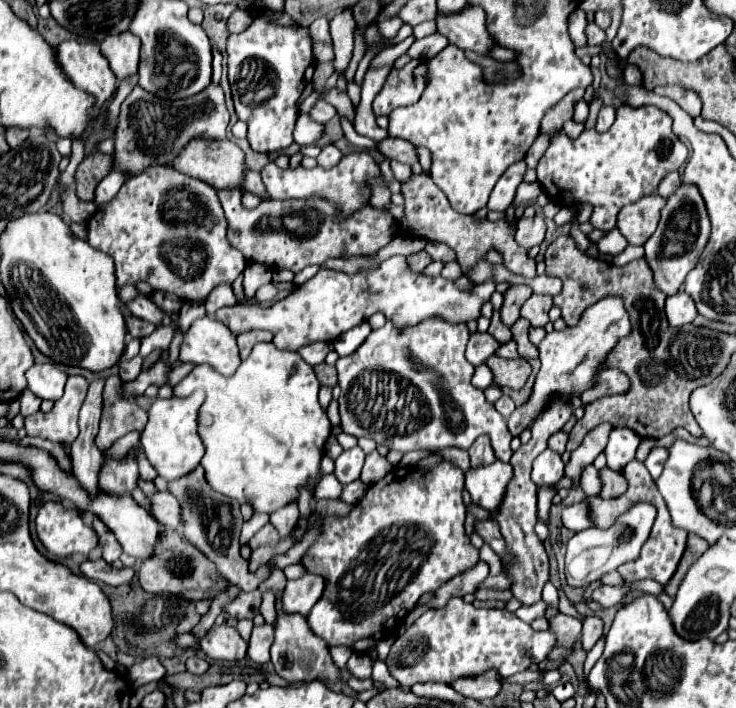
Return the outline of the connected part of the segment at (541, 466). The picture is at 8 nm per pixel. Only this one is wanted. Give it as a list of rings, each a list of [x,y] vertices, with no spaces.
[[[545,449],[533,463],[531,471],[531,481],[541,487],[541,485],[553,485],[563,477],[563,461],[561,455],[557,455],[551,449]]]

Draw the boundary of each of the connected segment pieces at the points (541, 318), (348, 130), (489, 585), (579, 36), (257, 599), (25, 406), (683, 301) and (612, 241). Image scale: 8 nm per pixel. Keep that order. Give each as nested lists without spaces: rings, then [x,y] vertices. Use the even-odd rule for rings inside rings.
[[[533,294],[520,310],[520,316],[526,318],[531,327],[544,327],[550,322],[548,312],[553,306],[553,298],[548,295]]]
[[[345,117],[340,118],[341,127],[344,131],[346,139],[356,148],[359,149],[376,149],[377,143],[367,137],[359,135],[355,130],[351,122]]]
[[[499,573],[497,577],[487,577],[477,589],[511,589],[511,577]]]
[[[575,9],[571,15],[569,15],[569,33],[571,33],[571,39],[575,43],[575,47],[581,47],[585,45],[585,27],[587,27],[587,19],[585,19],[585,11],[583,9]]]
[[[239,591],[233,601],[223,605],[223,613],[235,619],[253,619],[259,613],[261,605],[261,591]]]
[[[25,389],[21,395],[19,395],[19,401],[21,401],[21,415],[27,417],[27,415],[33,415],[39,411],[39,405],[41,405],[41,399],[37,395],[33,395],[29,389]]]
[[[679,291],[677,295],[667,297],[665,315],[667,315],[671,327],[683,327],[697,317],[697,309],[695,309],[693,299],[687,293]]]
[[[617,229],[605,233],[605,235],[597,241],[599,253],[607,253],[607,255],[617,255],[617,253],[621,253],[625,247],[627,247],[627,241],[623,239],[623,235],[621,235]]]

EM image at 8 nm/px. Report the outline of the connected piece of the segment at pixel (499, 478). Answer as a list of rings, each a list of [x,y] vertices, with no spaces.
[[[495,461],[491,465],[471,467],[465,473],[465,489],[469,491],[475,505],[495,513],[511,477],[513,473],[509,463]]]

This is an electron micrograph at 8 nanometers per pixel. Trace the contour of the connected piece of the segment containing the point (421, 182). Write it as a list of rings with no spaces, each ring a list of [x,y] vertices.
[[[413,173],[411,179],[401,183],[401,193],[405,197],[405,215],[399,221],[399,227],[415,237],[449,245],[457,253],[457,259],[463,271],[467,271],[473,263],[477,263],[489,249],[495,249],[503,255],[505,267],[511,269],[513,273],[519,273],[525,277],[537,275],[535,259],[527,255],[527,249],[517,245],[517,241],[513,239],[515,229],[511,227],[511,223],[507,223],[505,217],[499,221],[489,221],[489,219],[477,219],[477,217],[469,217],[453,211],[445,193],[433,183],[433,179],[427,173],[419,173],[419,175]]]

